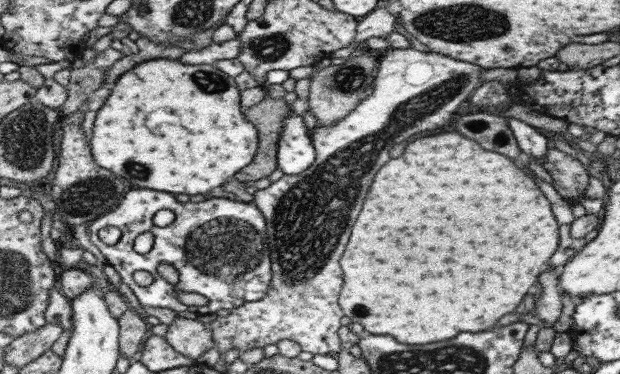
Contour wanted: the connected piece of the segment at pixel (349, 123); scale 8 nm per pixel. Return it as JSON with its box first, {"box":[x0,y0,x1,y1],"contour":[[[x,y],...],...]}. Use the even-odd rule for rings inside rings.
{"box":[207,48,486,354],"contour":[[[387,48],[381,55],[379,60],[379,66],[377,72],[374,73],[375,77],[373,83],[371,84],[371,94],[365,96],[363,100],[359,100],[359,104],[347,114],[343,116],[341,120],[337,120],[335,124],[331,126],[317,126],[313,129],[313,134],[311,135],[311,144],[313,145],[315,151],[315,160],[313,164],[309,164],[309,168],[305,168],[303,172],[295,174],[295,176],[282,175],[278,180],[271,182],[269,186],[263,189],[257,189],[251,197],[253,200],[250,202],[258,208],[259,212],[265,220],[265,240],[266,248],[269,249],[269,260],[271,267],[271,280],[269,280],[269,288],[265,292],[265,296],[261,296],[261,300],[253,300],[253,302],[245,302],[237,308],[229,310],[227,316],[219,316],[212,320],[207,327],[211,330],[211,341],[213,341],[213,348],[215,348],[219,354],[225,354],[226,350],[229,348],[236,348],[238,352],[243,352],[251,348],[263,348],[267,344],[277,344],[280,340],[290,340],[297,343],[300,346],[300,350],[303,352],[310,352],[311,354],[327,354],[327,352],[333,352],[333,354],[338,354],[341,348],[341,342],[339,341],[339,336],[337,335],[337,328],[341,326],[339,320],[343,318],[343,312],[341,308],[337,306],[337,294],[339,294],[339,286],[341,286],[341,270],[339,270],[339,256],[343,252],[343,246],[347,242],[347,236],[349,236],[349,228],[357,216],[357,212],[361,210],[361,202],[367,194],[367,188],[371,184],[371,178],[375,176],[375,172],[379,170],[379,166],[383,162],[389,160],[387,152],[393,144],[397,142],[403,142],[407,140],[409,136],[417,134],[417,132],[423,132],[423,130],[433,130],[434,128],[441,128],[445,124],[452,123],[452,120],[456,117],[455,110],[459,108],[459,104],[463,100],[467,99],[469,92],[473,92],[481,82],[479,82],[479,71],[486,71],[481,69],[481,66],[477,64],[469,64],[461,60],[455,60],[449,58],[449,56],[443,56],[435,52],[416,52],[413,48]],[[347,192],[351,192],[351,200],[341,200]]]}

